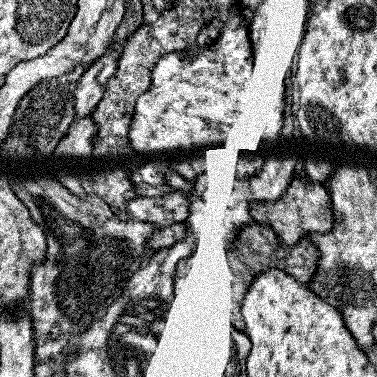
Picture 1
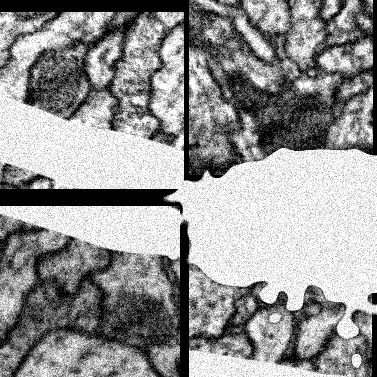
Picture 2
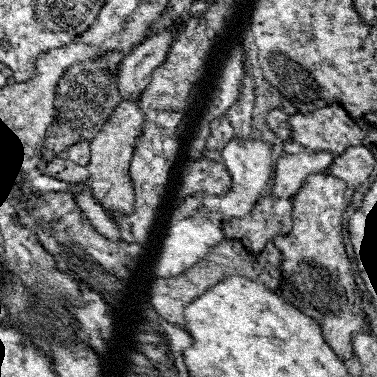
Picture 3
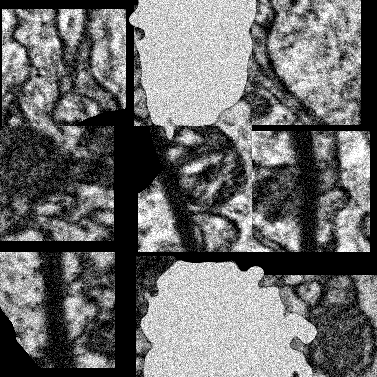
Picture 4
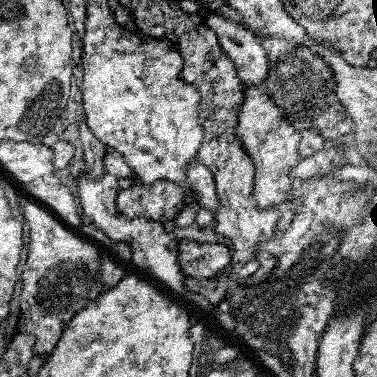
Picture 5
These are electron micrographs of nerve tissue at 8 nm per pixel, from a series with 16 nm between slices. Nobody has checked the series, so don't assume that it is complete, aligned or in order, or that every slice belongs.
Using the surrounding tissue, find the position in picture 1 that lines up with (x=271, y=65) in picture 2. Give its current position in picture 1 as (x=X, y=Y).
(x=78, y=196)

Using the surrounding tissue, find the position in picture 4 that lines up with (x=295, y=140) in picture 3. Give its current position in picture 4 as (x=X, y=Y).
(x=78, y=294)

